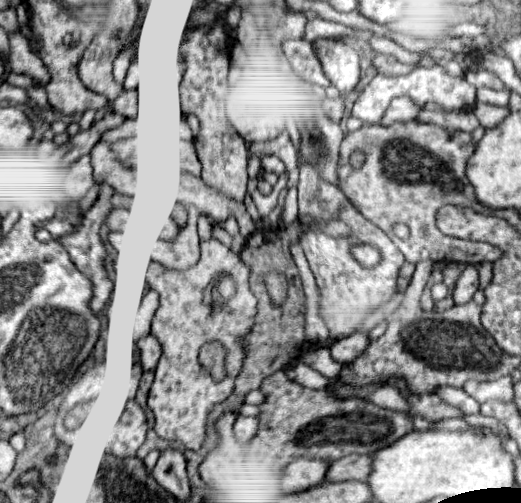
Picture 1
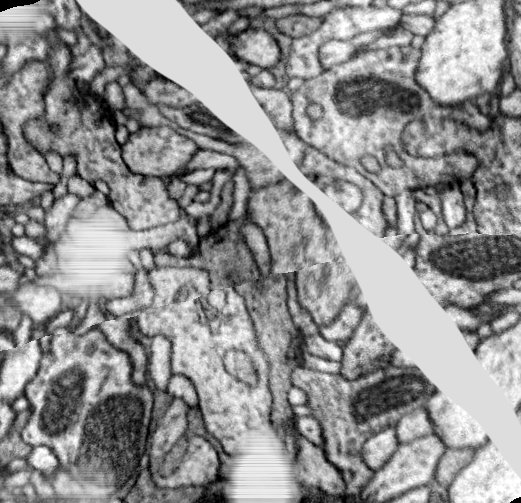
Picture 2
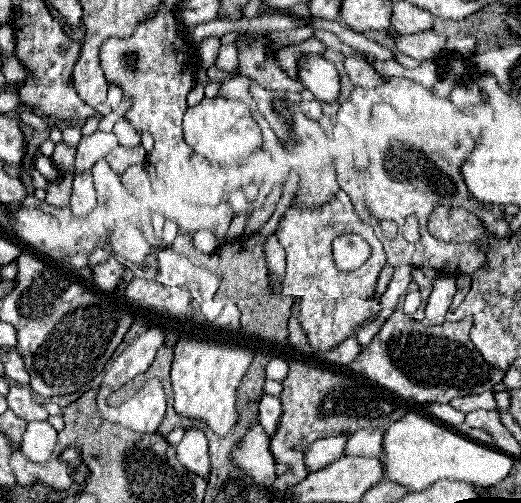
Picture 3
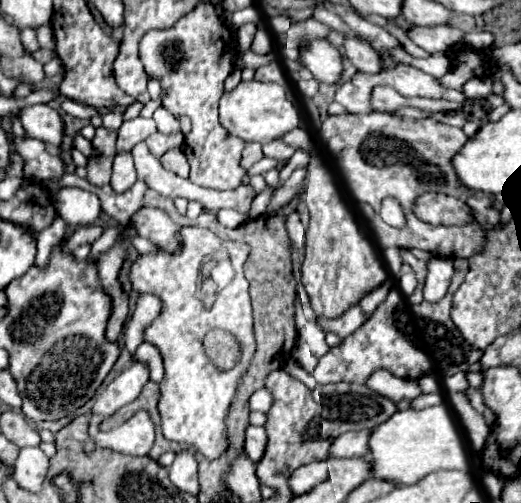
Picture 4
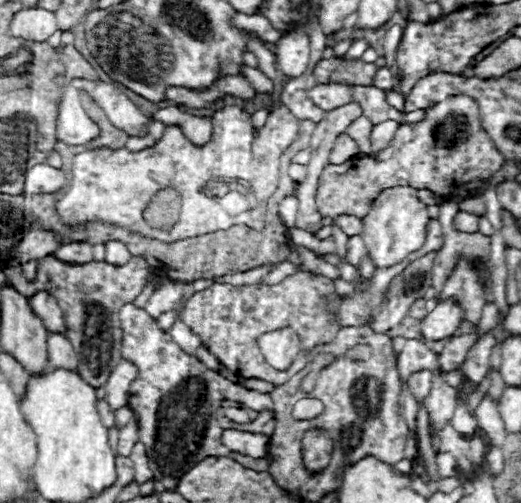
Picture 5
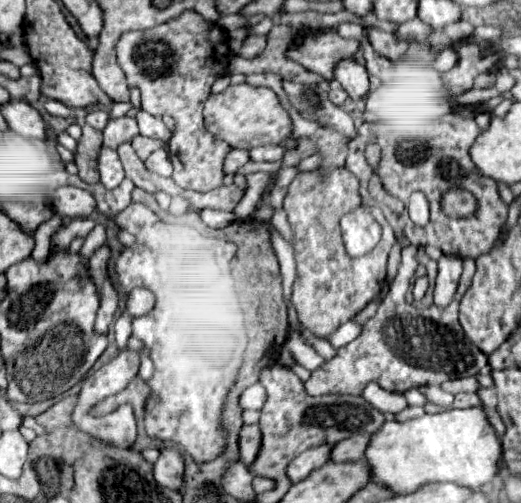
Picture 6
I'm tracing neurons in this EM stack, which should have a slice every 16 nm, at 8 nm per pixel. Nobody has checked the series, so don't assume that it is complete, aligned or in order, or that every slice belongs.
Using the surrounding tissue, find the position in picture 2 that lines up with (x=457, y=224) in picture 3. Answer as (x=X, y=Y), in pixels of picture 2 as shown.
(x=436, y=135)

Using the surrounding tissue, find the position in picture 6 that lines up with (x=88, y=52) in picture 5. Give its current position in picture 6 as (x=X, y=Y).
(x=47, y=402)

